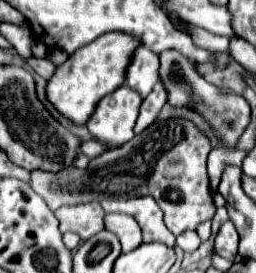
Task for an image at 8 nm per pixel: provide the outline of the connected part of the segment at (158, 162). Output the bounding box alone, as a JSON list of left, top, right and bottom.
[31,119,215,235]

